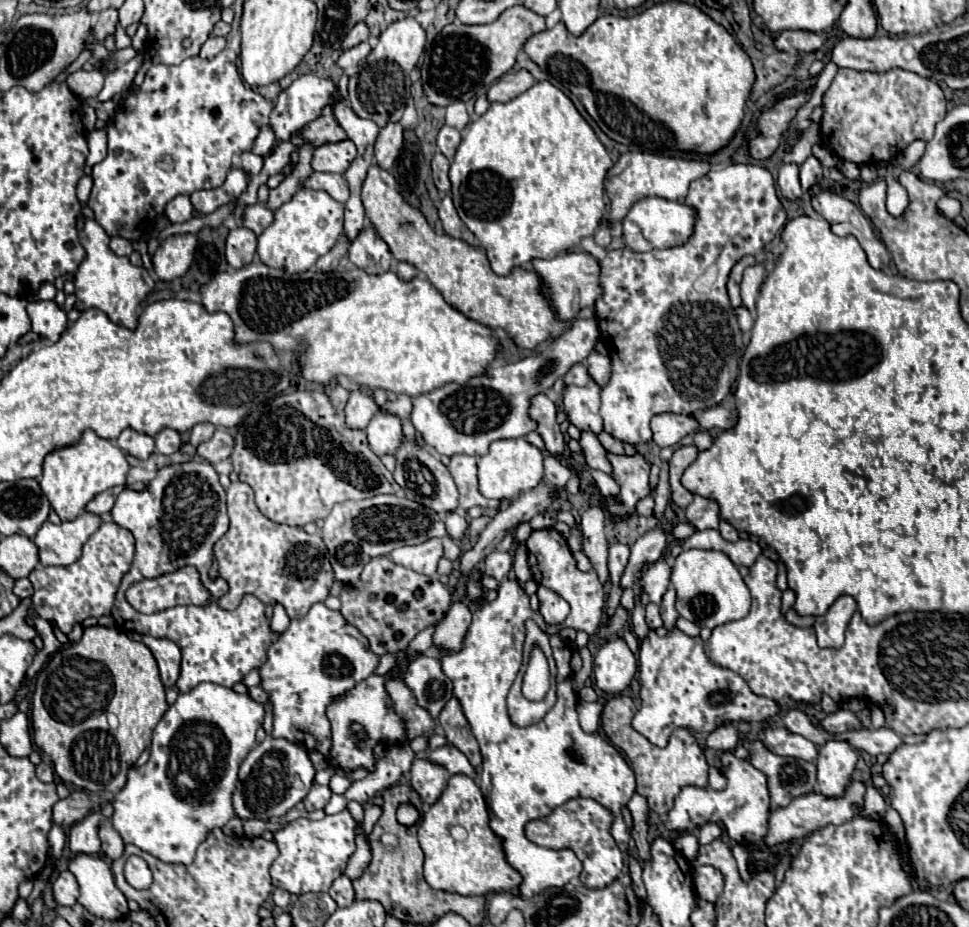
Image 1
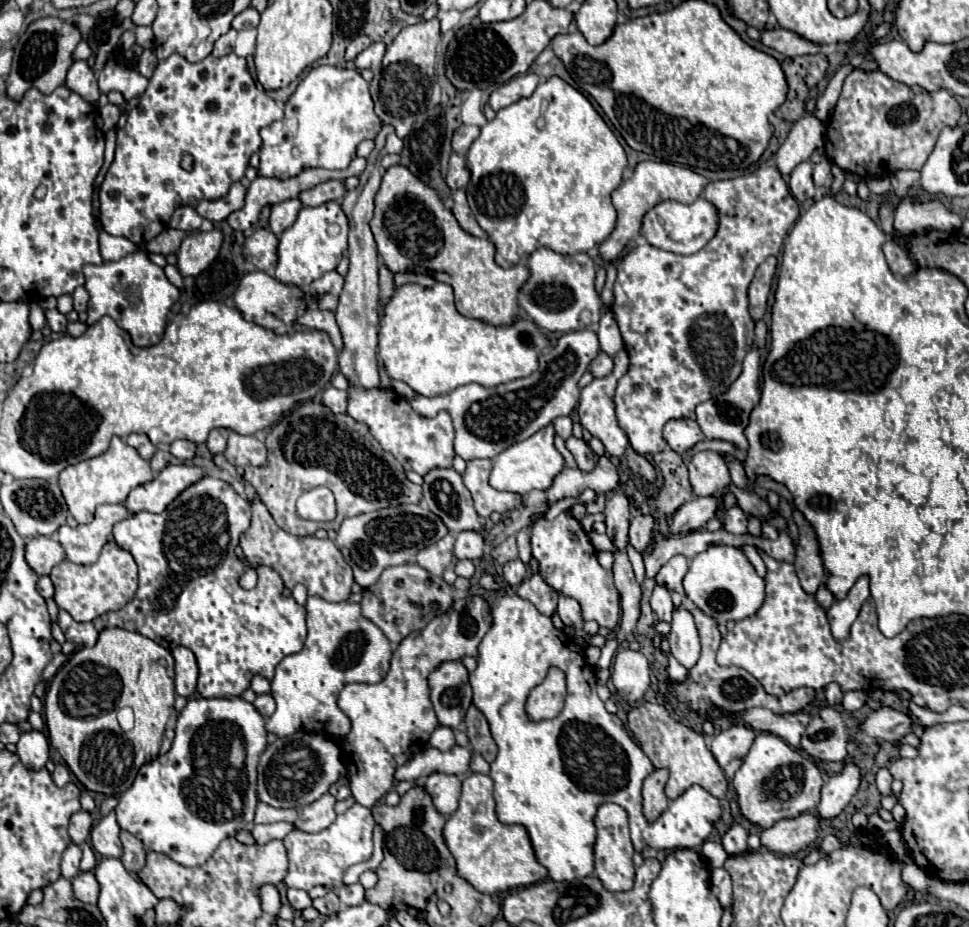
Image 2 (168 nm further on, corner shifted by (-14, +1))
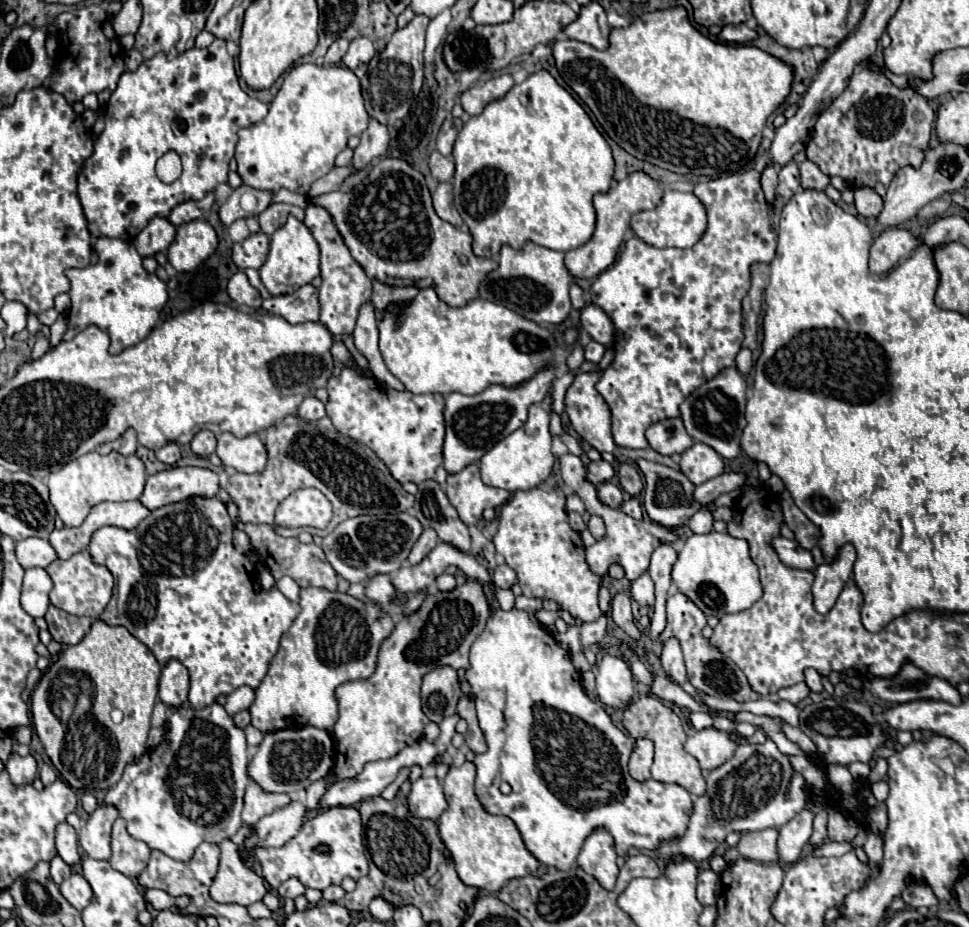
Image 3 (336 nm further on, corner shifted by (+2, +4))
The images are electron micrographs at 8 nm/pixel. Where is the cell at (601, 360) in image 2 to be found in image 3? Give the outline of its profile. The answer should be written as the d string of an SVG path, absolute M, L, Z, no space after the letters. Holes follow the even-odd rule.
M590 341L590 343L586 345L586 359L592 361L592 363L598 363L598 361L602 359L604 351L606 351L604 345L600 345L598 341Z

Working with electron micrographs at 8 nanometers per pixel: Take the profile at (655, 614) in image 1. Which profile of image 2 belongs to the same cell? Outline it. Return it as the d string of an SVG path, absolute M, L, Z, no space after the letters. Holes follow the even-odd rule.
M656 584L654 592L652 592L652 598L650 598L650 606L652 610L656 612L658 620L662 622L672 622L672 612L674 612L674 604L672 604L672 598L668 594L668 590L660 584Z

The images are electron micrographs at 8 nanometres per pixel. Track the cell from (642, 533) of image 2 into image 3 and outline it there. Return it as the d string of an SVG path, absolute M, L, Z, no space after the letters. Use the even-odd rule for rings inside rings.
M628 499L628 501L624 501L622 503L622 507L620 507L626 515L630 515L630 517L642 517L642 507L640 507L640 503L638 503L638 499Z

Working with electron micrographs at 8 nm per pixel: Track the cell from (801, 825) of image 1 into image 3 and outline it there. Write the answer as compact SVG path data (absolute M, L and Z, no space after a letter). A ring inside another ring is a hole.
M776 829L742 833L738 845L736 847L728 847L724 851L724 859L726 859L726 863L734 863L738 859L766 863L766 865L768 863L778 863L776 839L778 839L778 831Z

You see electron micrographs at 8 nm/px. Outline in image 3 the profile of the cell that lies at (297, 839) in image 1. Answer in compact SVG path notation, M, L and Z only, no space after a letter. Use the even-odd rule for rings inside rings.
M354 807L326 809L314 819L306 821L296 837L292 837L282 847L258 847L256 859L262 863L264 879L276 889L282 881L296 877L304 887L326 889L330 885L340 885L344 877L360 879L368 873L368 861L362 843L362 823L360 813Z

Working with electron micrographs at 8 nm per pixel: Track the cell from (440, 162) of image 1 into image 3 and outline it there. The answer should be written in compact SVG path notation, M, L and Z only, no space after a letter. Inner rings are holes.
M438 151L430 153L428 165L430 165L432 177L438 179L438 181L450 181L454 177L454 161L450 157L440 155Z

